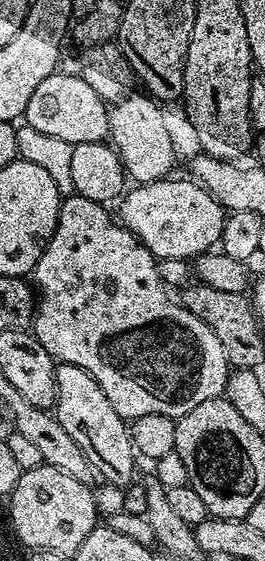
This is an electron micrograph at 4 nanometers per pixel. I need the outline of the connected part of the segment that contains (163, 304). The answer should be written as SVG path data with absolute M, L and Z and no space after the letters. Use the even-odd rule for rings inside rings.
M76 195L66 196L62 200L55 231L49 242L45 244L45 250L41 252L39 263L31 274L31 281L35 286L35 308L31 318L31 332L39 343L43 343L43 347L51 354L54 362L83 367L83 371L87 371L87 375L91 375L91 379L95 379L95 383L99 383L99 387L103 387L103 395L107 395L107 399L111 399L111 407L115 407L115 411L121 417L126 419L132 419L139 415L167 415L174 419L182 417L187 411L199 407L199 403L224 394L231 366L225 357L223 343L219 343L219 339L215 339L215 331L211 331L211 327L207 327L207 323L203 323L203 319L191 315L191 311L187 311L181 306L180 300L173 298L172 301L169 298L170 290L156 271L158 258L154 257L151 251L147 251L147 247L135 234L118 223L114 214L112 217L105 209L108 208L100 201L83 199ZM73 277L89 278L79 282L78 285L73 285Z

